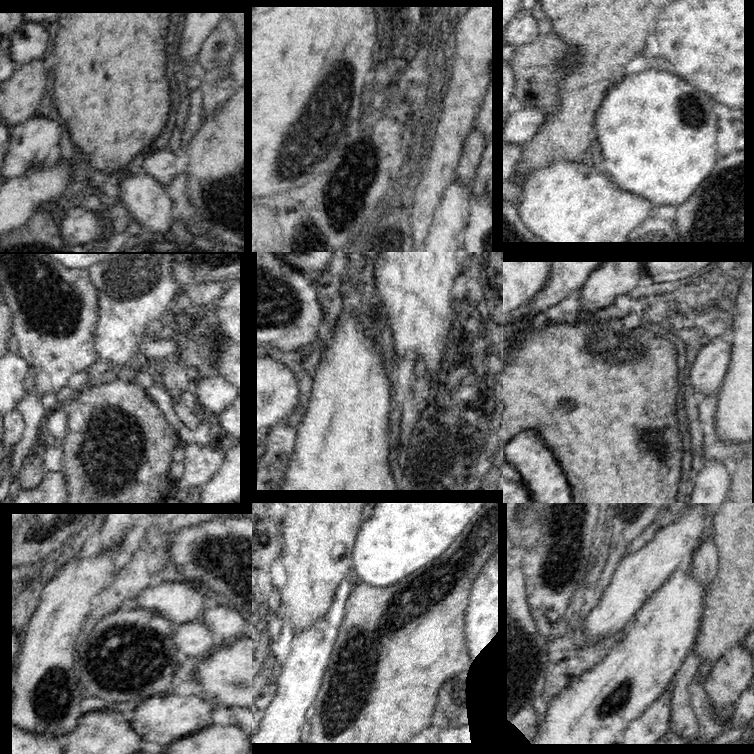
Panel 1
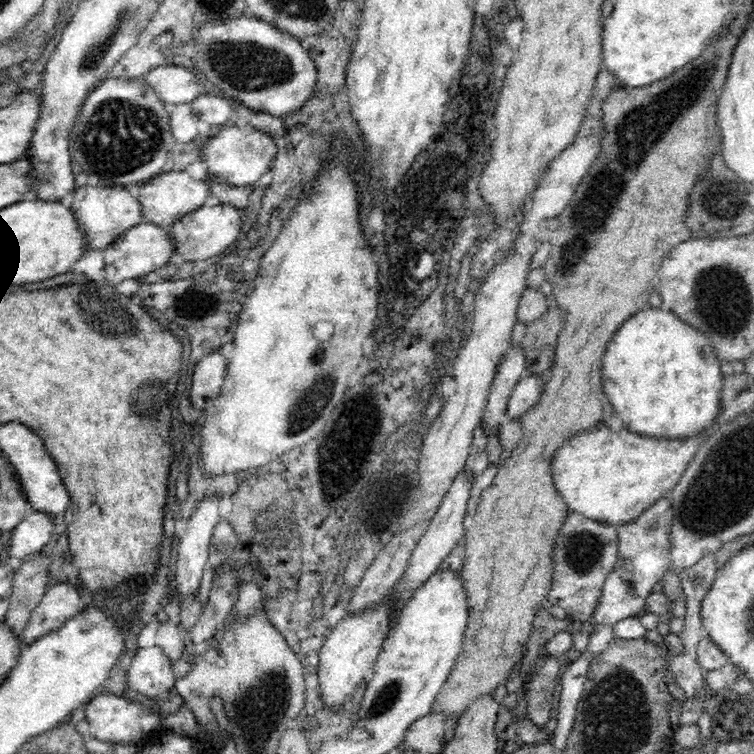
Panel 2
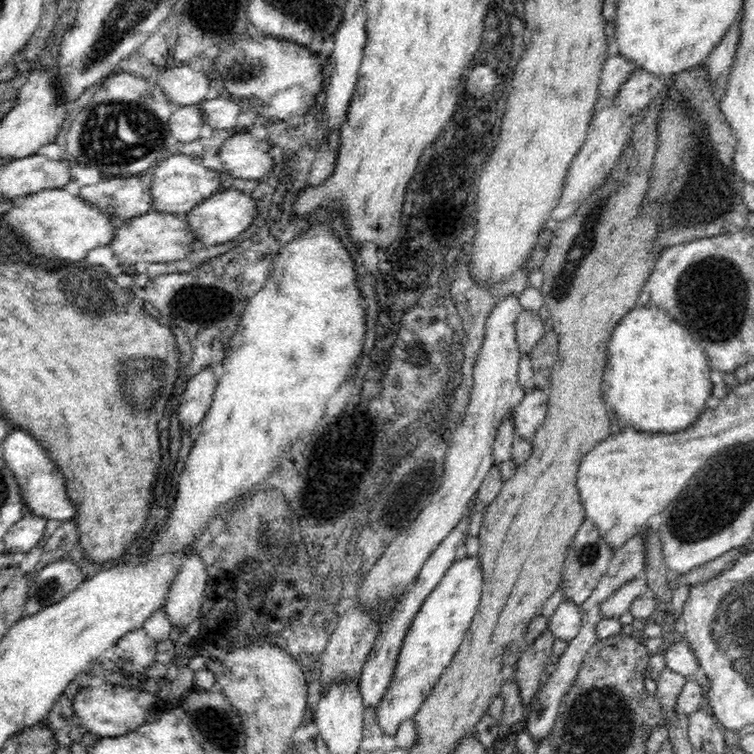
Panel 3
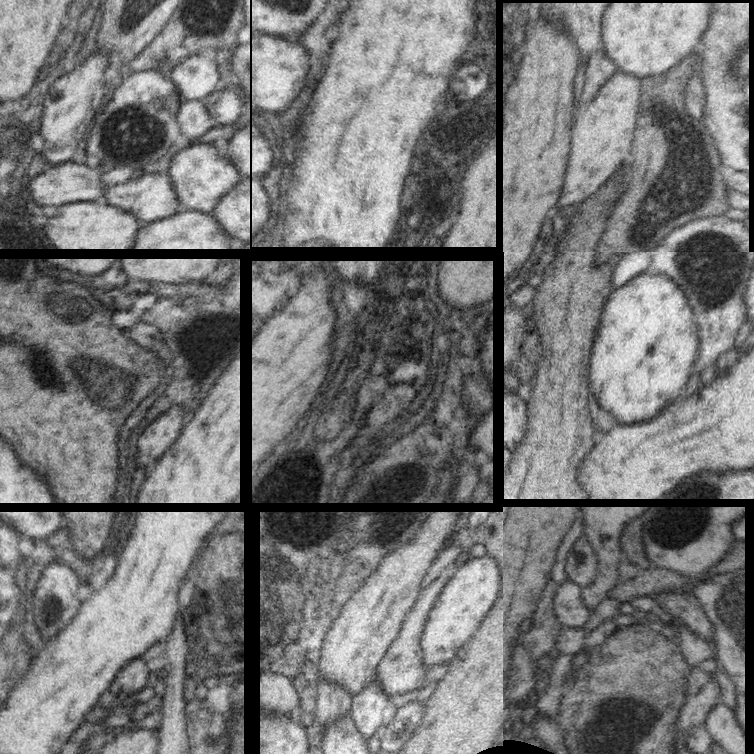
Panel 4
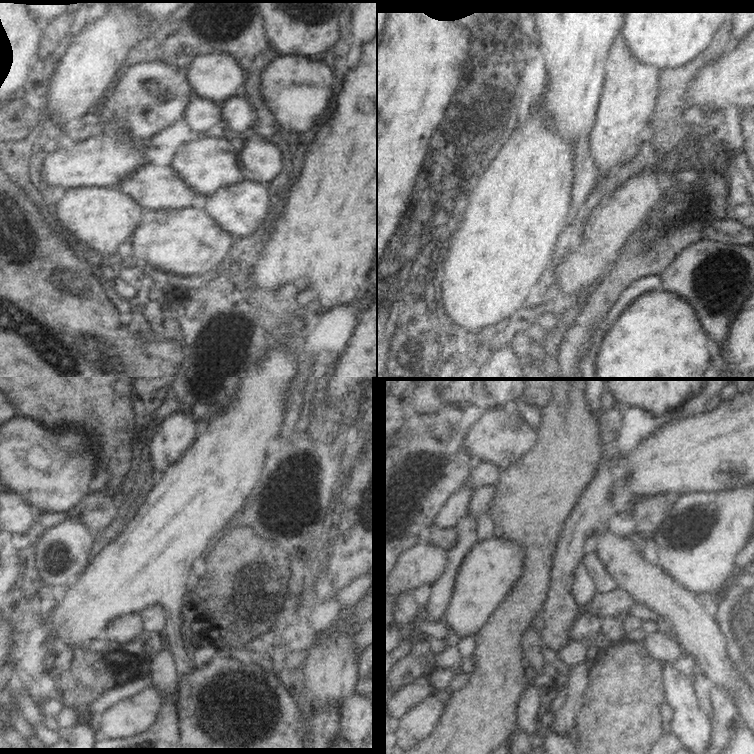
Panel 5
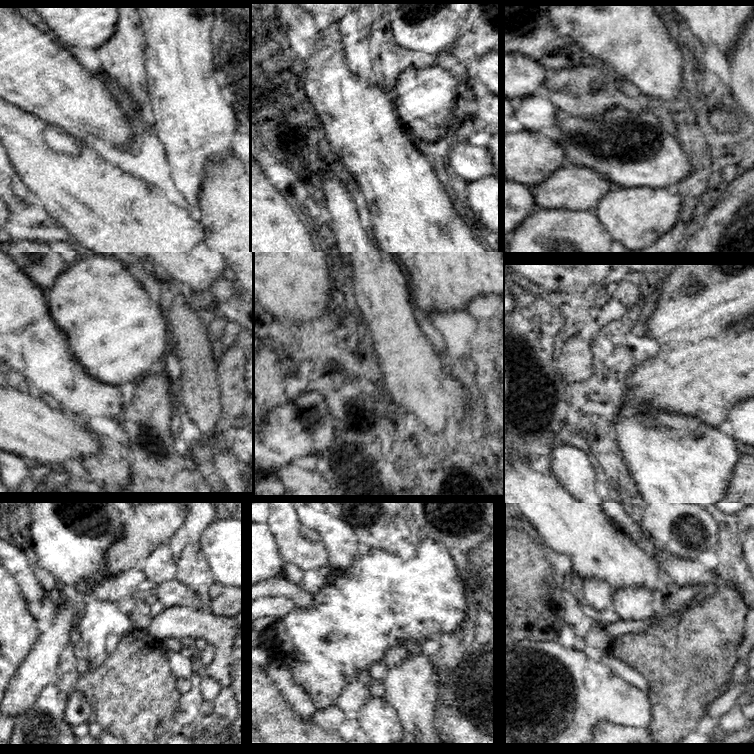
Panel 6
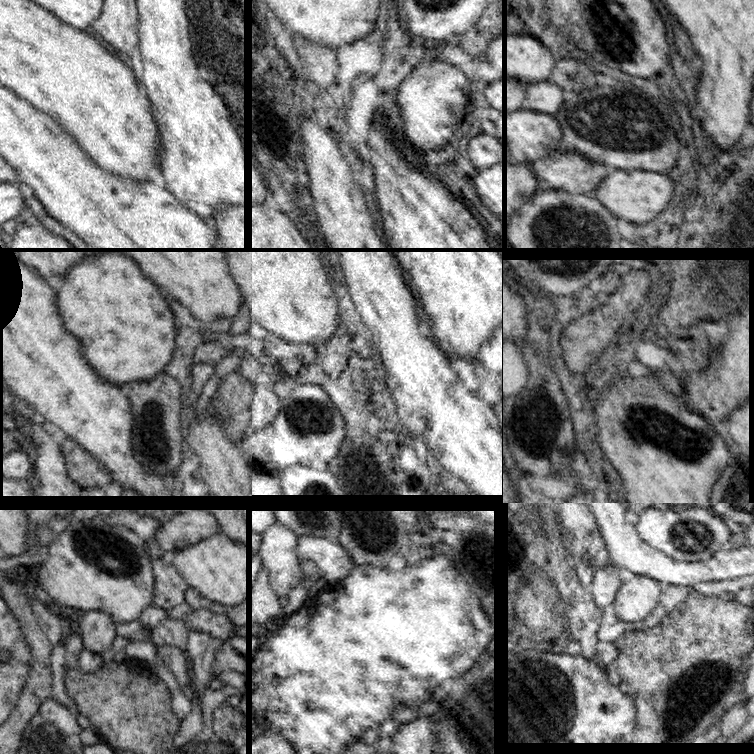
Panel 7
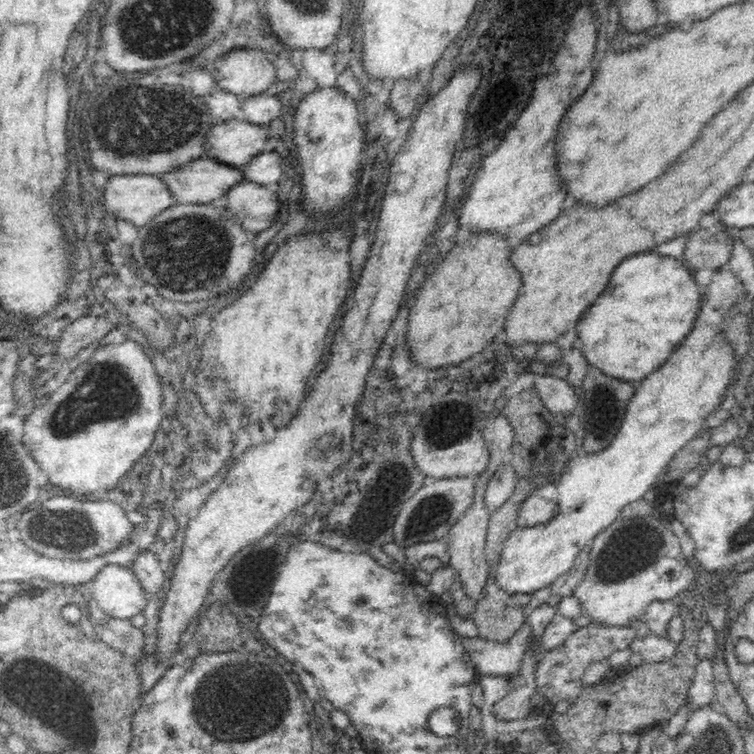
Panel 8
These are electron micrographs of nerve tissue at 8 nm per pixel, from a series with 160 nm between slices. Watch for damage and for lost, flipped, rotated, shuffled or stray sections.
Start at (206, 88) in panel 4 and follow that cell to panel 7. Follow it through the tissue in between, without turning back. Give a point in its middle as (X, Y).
(525, 60)

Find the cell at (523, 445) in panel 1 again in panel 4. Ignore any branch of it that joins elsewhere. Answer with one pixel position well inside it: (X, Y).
(14, 495)

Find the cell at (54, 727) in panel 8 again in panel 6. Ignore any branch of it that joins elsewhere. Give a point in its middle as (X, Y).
(685, 668)

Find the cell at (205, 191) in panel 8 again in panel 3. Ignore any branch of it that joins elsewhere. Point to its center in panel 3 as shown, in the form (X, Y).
(126, 198)

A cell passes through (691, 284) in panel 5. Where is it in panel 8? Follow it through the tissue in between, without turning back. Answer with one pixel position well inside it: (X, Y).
(707, 249)

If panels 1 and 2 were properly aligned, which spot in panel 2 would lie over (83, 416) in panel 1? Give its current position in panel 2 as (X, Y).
(596, 669)

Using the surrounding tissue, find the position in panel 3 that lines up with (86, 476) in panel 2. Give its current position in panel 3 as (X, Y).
(91, 480)

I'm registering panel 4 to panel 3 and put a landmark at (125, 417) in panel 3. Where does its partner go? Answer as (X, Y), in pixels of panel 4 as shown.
(94, 426)

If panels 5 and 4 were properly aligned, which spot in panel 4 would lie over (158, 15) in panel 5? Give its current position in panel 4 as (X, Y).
(157, 20)

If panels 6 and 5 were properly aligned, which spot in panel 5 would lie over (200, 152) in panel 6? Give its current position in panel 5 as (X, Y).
(553, 162)

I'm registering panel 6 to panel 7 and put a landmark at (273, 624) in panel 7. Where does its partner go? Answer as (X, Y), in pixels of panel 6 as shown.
(278, 594)

